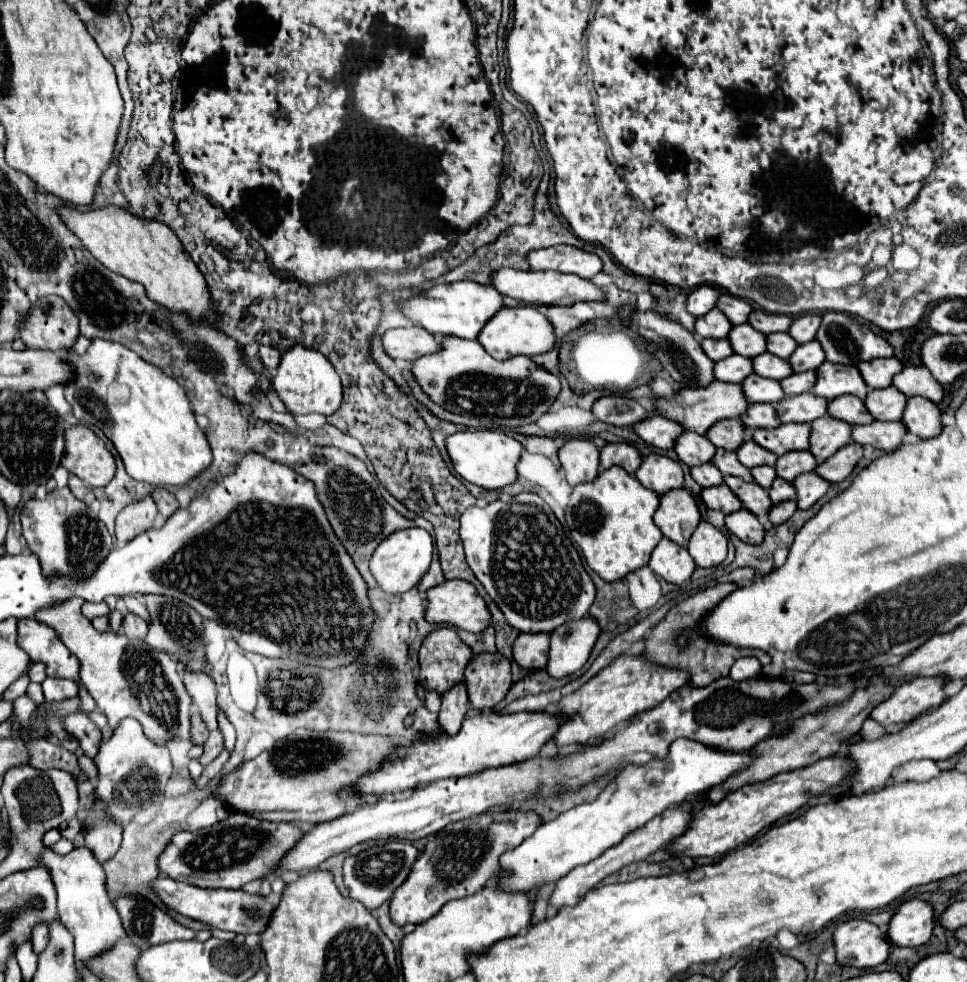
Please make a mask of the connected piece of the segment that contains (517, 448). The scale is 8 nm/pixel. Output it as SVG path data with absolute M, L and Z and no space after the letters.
M463 430L463 432L451 434L445 442L447 442L447 454L451 458L453 470L465 482L477 484L487 490L499 490L517 480L515 464L523 452L523 446L515 438L499 430L479 430L479 432Z

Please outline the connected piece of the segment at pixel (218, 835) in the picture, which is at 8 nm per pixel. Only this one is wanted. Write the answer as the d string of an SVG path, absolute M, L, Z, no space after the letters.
M245 812L231 814L223 822L207 830L179 832L169 842L167 850L159 858L159 868L167 876L179 882L195 884L199 888L243 888L251 880L271 876L275 860L303 836L305 830L291 822L267 822L255 820Z

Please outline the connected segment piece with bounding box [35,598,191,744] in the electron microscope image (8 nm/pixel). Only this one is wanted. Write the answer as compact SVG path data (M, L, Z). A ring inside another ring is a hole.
M73 598L69 602L59 604L59 606L45 608L41 612L37 612L35 620L51 626L59 634L59 638L63 640L63 644L79 658L79 662L81 662L81 682L85 684L87 692L97 702L99 710L107 716L109 726L115 728L123 718L131 716L137 722L141 722L141 726L145 728L145 734L151 740L159 742L159 744L165 744L173 736L189 738L189 728L191 728L191 722L189 722L191 696L187 694L187 690L183 686L183 680L181 680L181 676L177 672L175 662L165 652L155 652L145 642L139 642L139 640L135 640L135 642L131 640L129 642L127 636L117 636L115 632L105 632L105 634L97 632L93 628L91 620L81 614L81 604L83 604L83 600Z

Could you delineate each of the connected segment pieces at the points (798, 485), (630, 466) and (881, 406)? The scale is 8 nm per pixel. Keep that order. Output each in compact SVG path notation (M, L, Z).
M805 472L803 476L797 476L793 480L793 486L795 486L795 500L797 500L797 508L799 510L807 510L811 508L821 496L825 496L829 484L819 478L815 472Z
M617 442L617 444L605 444L601 450L601 460L599 460L601 468L611 468L611 466L621 466L625 472L629 472L631 476L635 474L635 470L641 464L641 456L637 452L635 446L625 444L625 442Z
M893 386L871 390L865 398L867 410L875 420L880 421L900 421L905 404L907 404L907 398L901 392L897 392L897 388Z

